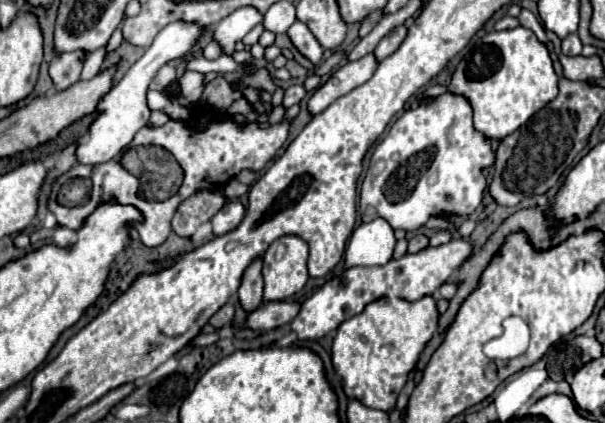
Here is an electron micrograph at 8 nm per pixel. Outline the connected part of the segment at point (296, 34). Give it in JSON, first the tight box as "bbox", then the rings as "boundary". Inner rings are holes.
{"bbox":[287,22,323,64],"boundary":[[[295,22],[291,24],[291,28],[287,30],[287,36],[291,38],[293,46],[311,62],[311,64],[319,64],[319,60],[323,58],[323,48],[319,46],[317,38],[311,34],[311,30],[303,24],[303,22]]]}

